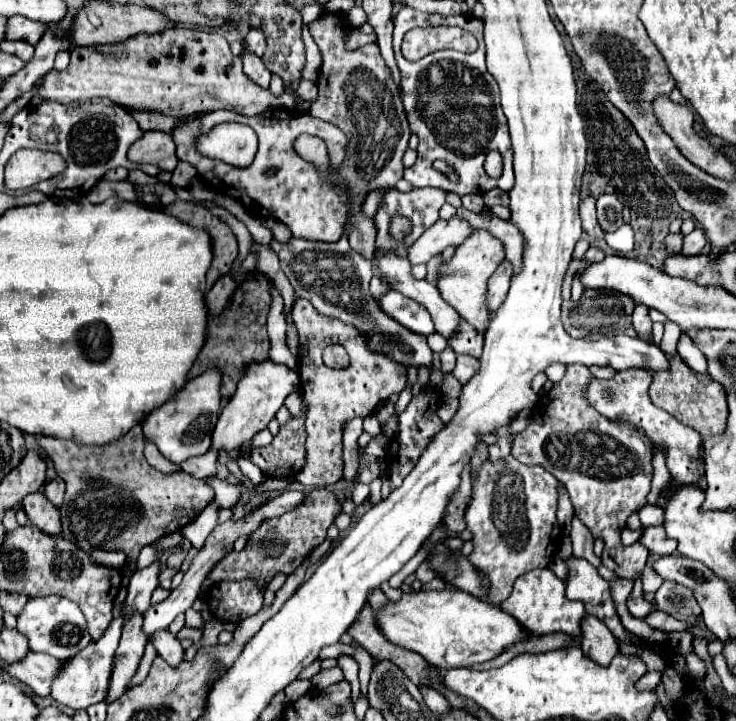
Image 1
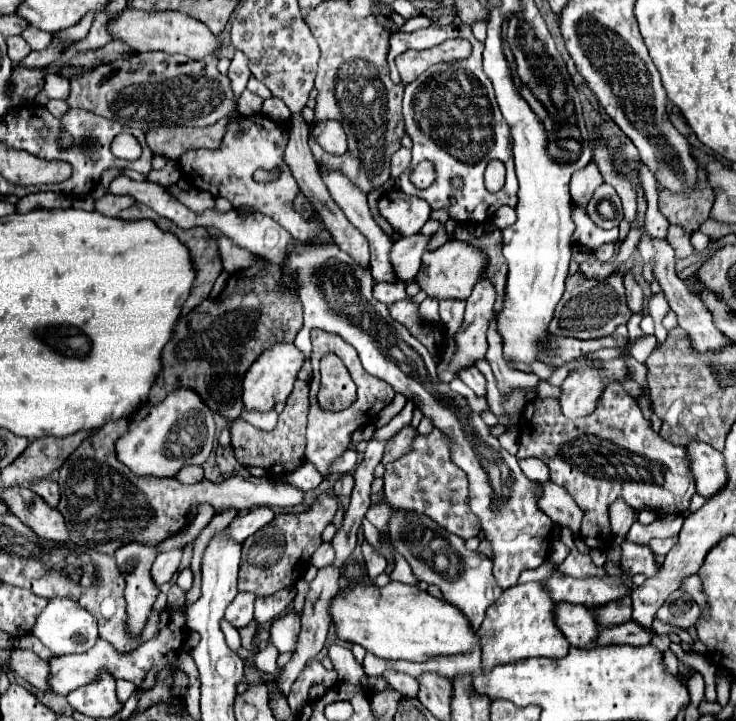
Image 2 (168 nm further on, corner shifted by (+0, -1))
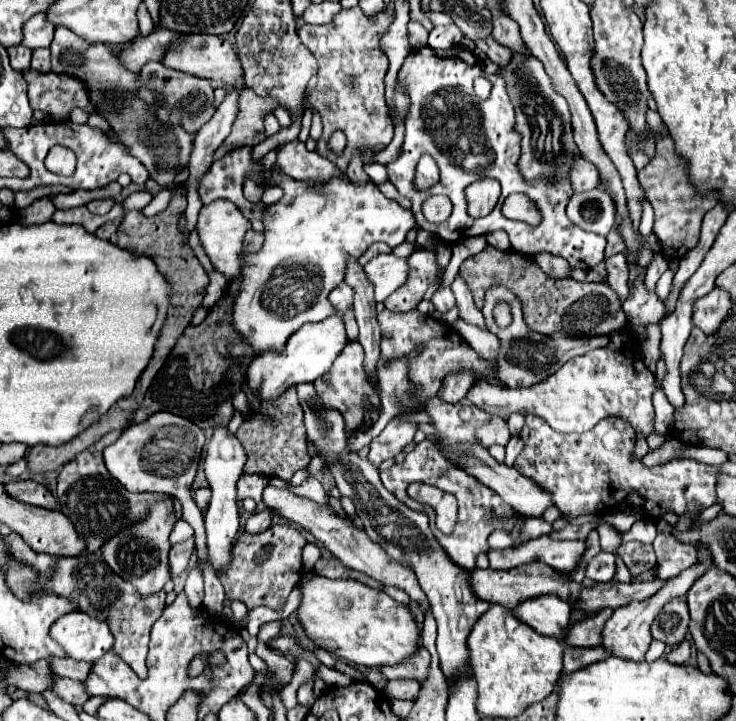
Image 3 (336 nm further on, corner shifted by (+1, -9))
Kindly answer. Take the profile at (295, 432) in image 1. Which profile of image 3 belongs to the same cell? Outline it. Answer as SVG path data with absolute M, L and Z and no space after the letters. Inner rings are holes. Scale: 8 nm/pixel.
M291 387L277 401L263 403L263 409L259 413L255 413L251 421L245 421L237 429L235 435L247 453L247 463L243 467L243 473L279 477L279 479L289 481L293 477L295 469L297 471L305 469L307 463L311 461L311 457L307 455L303 409L301 409L299 397L295 393L295 387Z

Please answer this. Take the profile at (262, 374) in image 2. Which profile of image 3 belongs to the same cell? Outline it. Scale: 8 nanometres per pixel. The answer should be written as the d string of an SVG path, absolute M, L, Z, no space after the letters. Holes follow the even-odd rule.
M341 315L327 317L325 321L319 321L319 323L303 325L301 329L297 329L297 333L289 337L289 343L285 343L283 351L279 353L269 351L253 359L253 363L247 369L249 391L261 401L275 401L277 397L285 395L287 389L299 385L301 381L311 383L323 373L327 373L333 359L341 353L345 345L347 345L347 335L345 335Z

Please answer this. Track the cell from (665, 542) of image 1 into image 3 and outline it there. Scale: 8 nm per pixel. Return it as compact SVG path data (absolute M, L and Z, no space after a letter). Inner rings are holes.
M657 535L653 541L657 553L657 577L667 579L679 575L683 569L691 567L697 561L695 547L677 541L675 537Z

